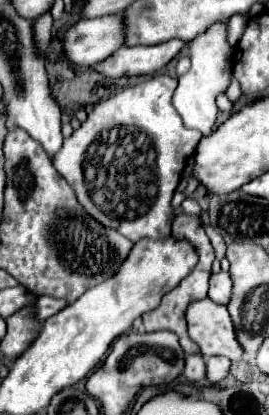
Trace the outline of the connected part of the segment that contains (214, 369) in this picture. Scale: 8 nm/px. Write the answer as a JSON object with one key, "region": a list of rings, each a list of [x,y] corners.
{"region":[[[211,356],[206,360],[206,377],[211,384],[217,384],[225,378],[229,371],[231,361],[224,356]]]}

